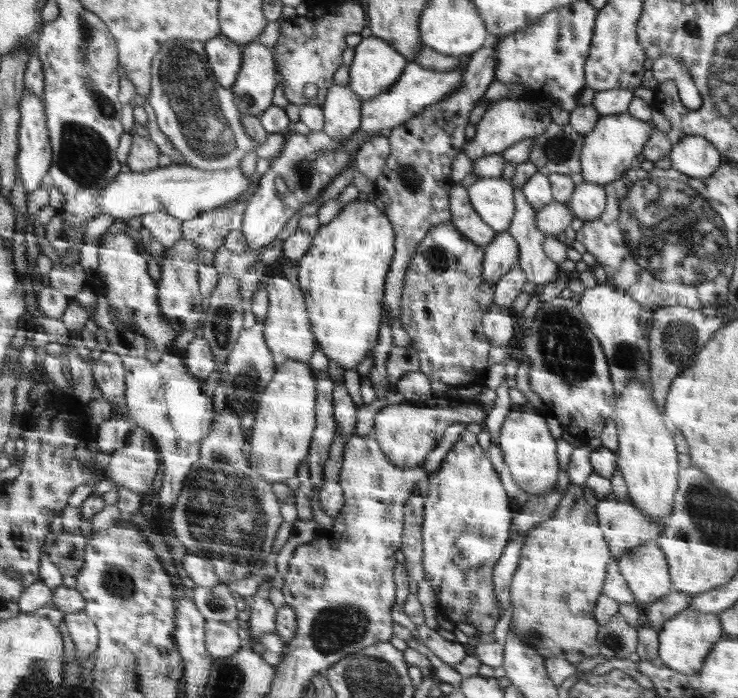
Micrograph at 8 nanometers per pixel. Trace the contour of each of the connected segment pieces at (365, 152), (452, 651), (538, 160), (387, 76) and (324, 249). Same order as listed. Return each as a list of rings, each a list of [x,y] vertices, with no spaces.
[[[378,136],[362,145],[356,156],[356,171],[370,178],[372,183],[382,174],[391,148],[388,137]]]
[[[420,624],[420,626],[417,626],[417,630],[418,640],[423,642],[426,648],[430,648],[442,662],[453,667],[466,657],[464,645],[457,641],[444,639],[437,629],[429,628],[426,624]]]
[[[551,124],[546,132],[534,137],[527,161],[532,162],[540,174],[578,174],[582,139],[584,135],[570,124]]]
[[[370,36],[363,38],[359,44],[354,47],[354,59],[349,66],[348,74],[350,76],[347,85],[362,104],[368,103],[371,99],[379,97],[380,94],[387,93],[395,86],[407,68],[408,62],[402,54],[392,48],[391,43],[384,39]]]
[[[368,200],[346,204],[336,218],[319,228],[311,248],[298,262],[298,282],[306,295],[316,346],[319,343],[324,356],[346,370],[356,371],[356,366],[368,358],[378,344],[386,301],[387,274],[391,270],[392,254],[395,254],[394,227],[386,215]]]

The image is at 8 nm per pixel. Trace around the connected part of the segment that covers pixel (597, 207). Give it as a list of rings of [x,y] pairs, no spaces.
[[[590,182],[576,185],[568,205],[578,220],[596,220],[604,212],[606,206],[604,186],[596,186]]]

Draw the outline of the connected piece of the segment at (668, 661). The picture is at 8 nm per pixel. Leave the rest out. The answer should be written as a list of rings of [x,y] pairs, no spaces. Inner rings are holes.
[[[688,608],[683,610],[674,618],[667,620],[659,632],[659,657],[668,668],[681,673],[682,677],[689,678],[699,674],[711,650],[722,638],[721,624],[714,614],[702,614]]]

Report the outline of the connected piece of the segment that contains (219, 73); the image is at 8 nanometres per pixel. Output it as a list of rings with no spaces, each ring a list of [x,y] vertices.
[[[221,34],[207,42],[207,50],[215,77],[223,88],[230,90],[243,68],[243,45]]]

